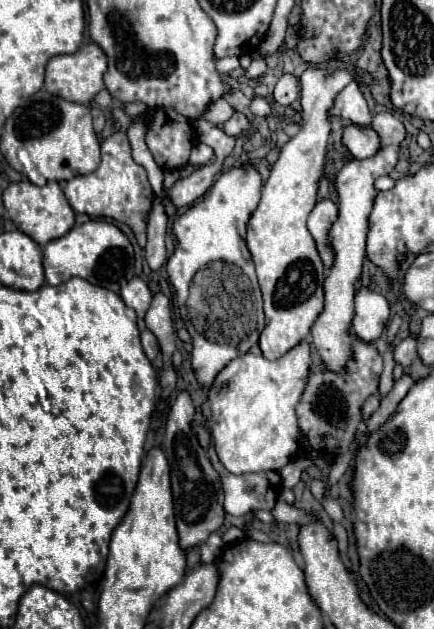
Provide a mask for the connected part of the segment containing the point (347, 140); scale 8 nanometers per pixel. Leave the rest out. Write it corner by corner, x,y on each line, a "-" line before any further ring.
356,125
346,127
342,141
356,159
368,159
368,157
376,155
382,145
380,135
374,129
362,129

